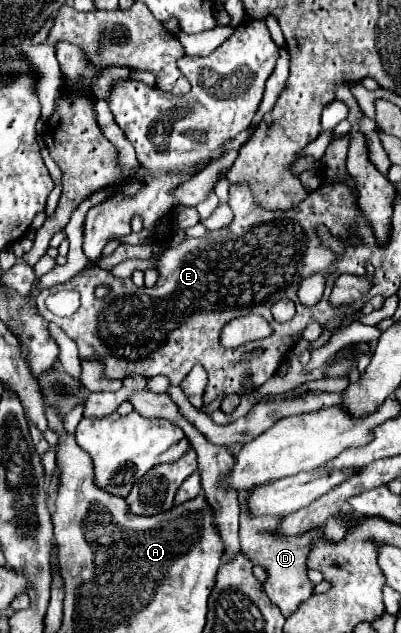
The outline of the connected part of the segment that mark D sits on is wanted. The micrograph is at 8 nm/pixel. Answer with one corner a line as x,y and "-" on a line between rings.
240,491
238,499
240,499
240,543
242,543
242,553
244,557
248,557
254,565
260,565
266,569
268,577
262,583
264,593
268,595
268,599
280,607
284,617
290,617
300,603
304,603
308,597
312,597
314,585
308,581
306,577
306,557
310,551
310,541
314,537
318,537
322,533
322,527
312,529
300,537
276,537
270,531
274,531
280,523
280,519
276,517
250,517
248,509
246,509
246,499
252,491

